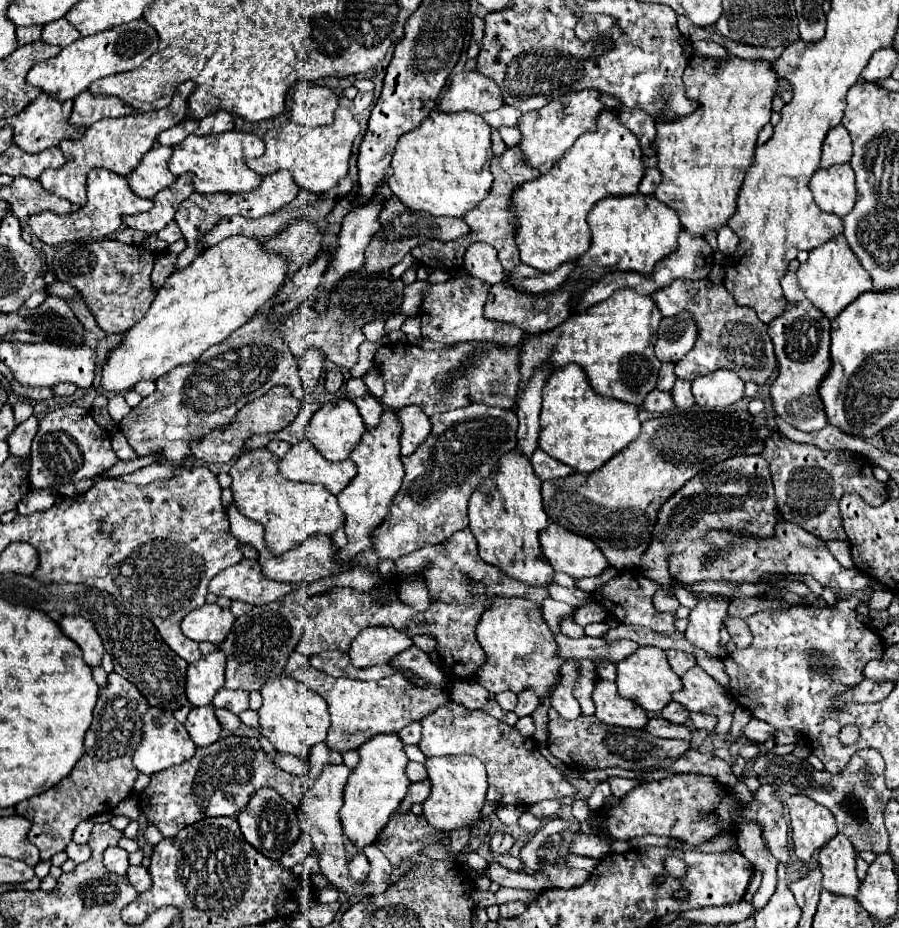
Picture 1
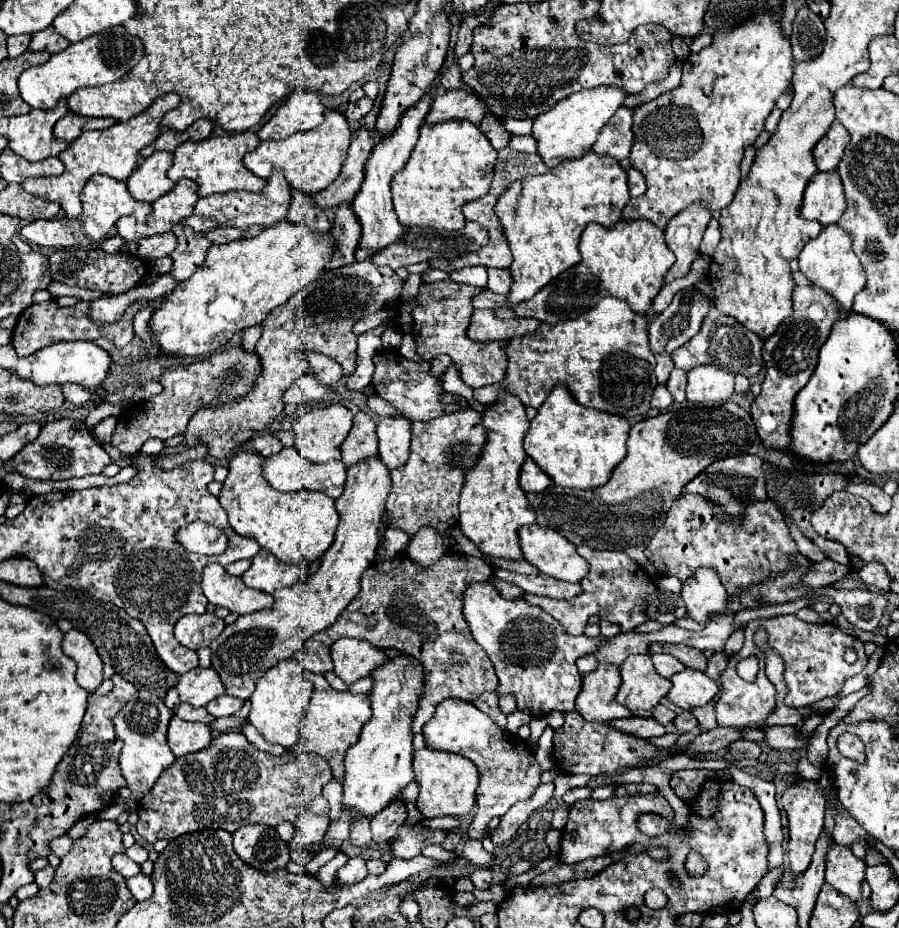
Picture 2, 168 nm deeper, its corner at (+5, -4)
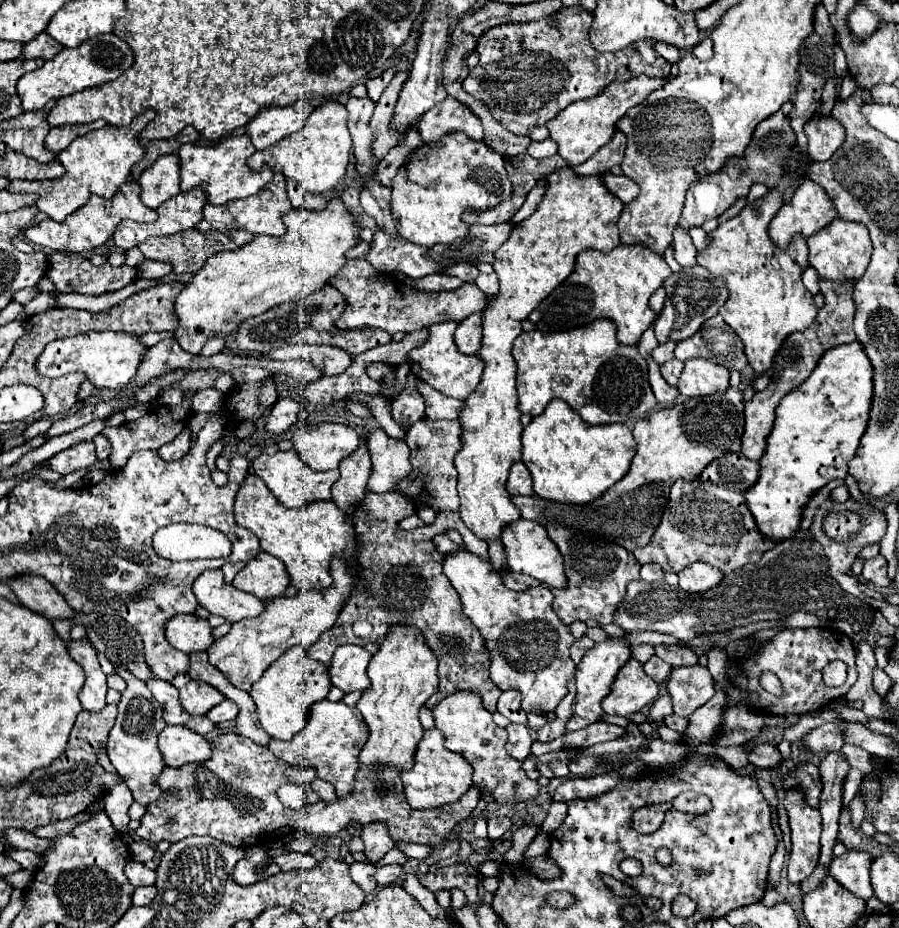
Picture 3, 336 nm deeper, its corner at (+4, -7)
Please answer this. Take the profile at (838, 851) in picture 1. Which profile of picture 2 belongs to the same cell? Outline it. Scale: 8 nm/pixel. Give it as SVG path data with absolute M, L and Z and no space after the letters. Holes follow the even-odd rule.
M834 844L832 850L828 852L826 882L854 902L860 900L862 896L864 870L866 870L864 860L856 858L848 846Z

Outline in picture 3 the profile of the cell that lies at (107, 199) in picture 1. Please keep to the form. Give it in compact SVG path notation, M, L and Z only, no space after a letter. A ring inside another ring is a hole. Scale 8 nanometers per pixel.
M127 181L121 185L121 189L111 197L105 199L101 195L91 195L87 205L77 209L75 213L71 213L63 223L55 223L53 219L45 219L29 229L25 229L25 237L39 247L47 247L53 251L61 251L61 253L85 253L91 251L99 245L103 245L115 231L117 223L123 219L131 219L137 223L153 223L157 219L155 209L149 209L141 203L139 199L139 185L135 181Z

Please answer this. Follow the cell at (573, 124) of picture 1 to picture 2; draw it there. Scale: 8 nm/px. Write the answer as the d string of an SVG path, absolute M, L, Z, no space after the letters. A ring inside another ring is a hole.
M600 86L596 90L580 90L570 94L564 102L556 104L546 114L534 120L532 136L538 140L538 154L548 168L562 164L564 160L574 160L584 156L598 138L600 128L612 118L612 114L622 106L626 92L618 86Z

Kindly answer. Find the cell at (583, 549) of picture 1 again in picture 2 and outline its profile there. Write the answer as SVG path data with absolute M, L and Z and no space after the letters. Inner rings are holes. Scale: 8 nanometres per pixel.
M528 524L518 528L518 538L524 558L542 574L564 582L580 582L588 574L588 562L556 530Z

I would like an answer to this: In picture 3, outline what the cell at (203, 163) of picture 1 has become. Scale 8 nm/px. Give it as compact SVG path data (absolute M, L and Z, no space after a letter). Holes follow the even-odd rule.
M247 133L229 135L215 145L181 145L181 191L189 191L193 187L201 187L207 193L209 203L227 203L231 199L249 197L251 191L261 191L273 177L271 169L253 171L247 165L247 157L255 151Z

